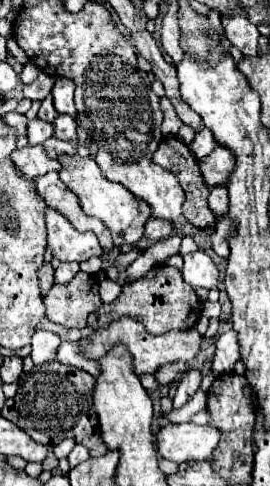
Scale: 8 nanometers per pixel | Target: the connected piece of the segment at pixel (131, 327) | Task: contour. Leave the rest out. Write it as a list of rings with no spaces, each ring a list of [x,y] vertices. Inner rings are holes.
[[[118,318],[114,320],[112,324],[108,324],[106,328],[100,328],[96,334],[90,334],[90,344],[86,346],[86,356],[88,358],[102,358],[106,356],[106,352],[110,352],[114,346],[118,346],[118,340],[128,348],[128,352],[132,354],[134,358],[134,372],[138,376],[142,374],[154,374],[162,364],[166,362],[176,362],[176,360],[194,360],[194,356],[198,354],[198,348],[200,348],[200,342],[202,342],[202,336],[198,334],[196,328],[192,330],[186,330],[186,332],[166,332],[162,336],[152,336],[146,332],[146,328],[138,322],[138,320],[132,320],[132,318]]]

